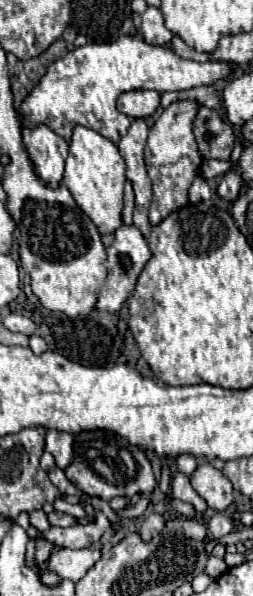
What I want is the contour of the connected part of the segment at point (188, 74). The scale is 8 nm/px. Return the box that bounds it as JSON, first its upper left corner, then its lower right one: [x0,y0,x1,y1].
[18,35,234,143]

